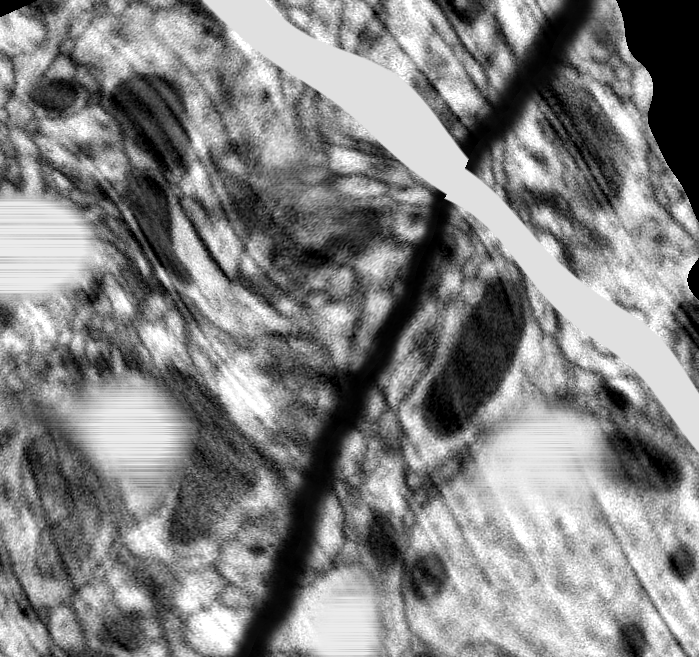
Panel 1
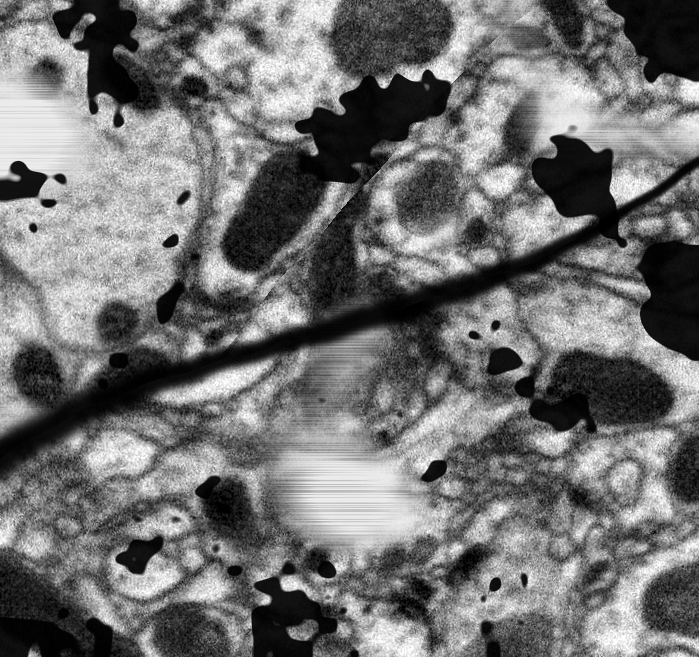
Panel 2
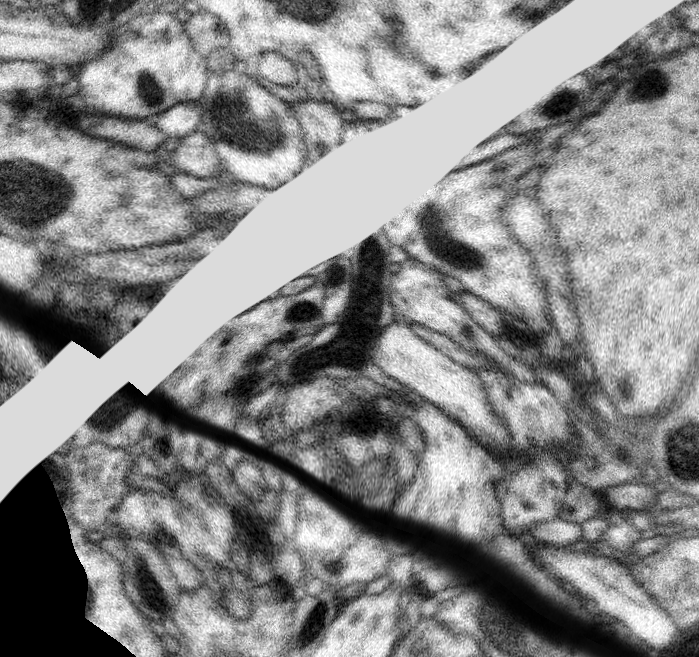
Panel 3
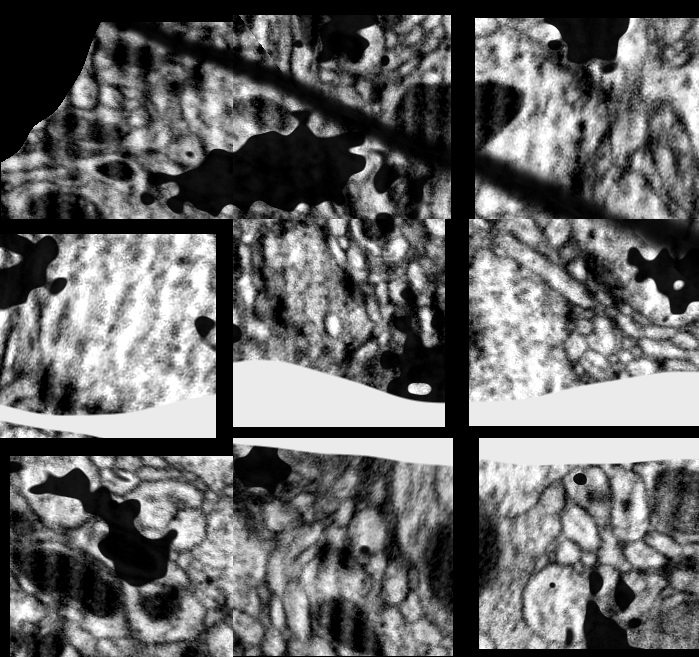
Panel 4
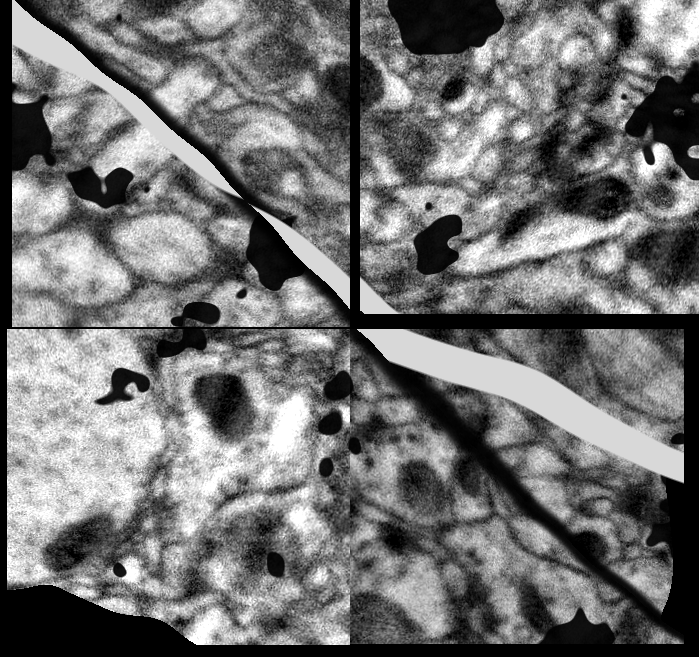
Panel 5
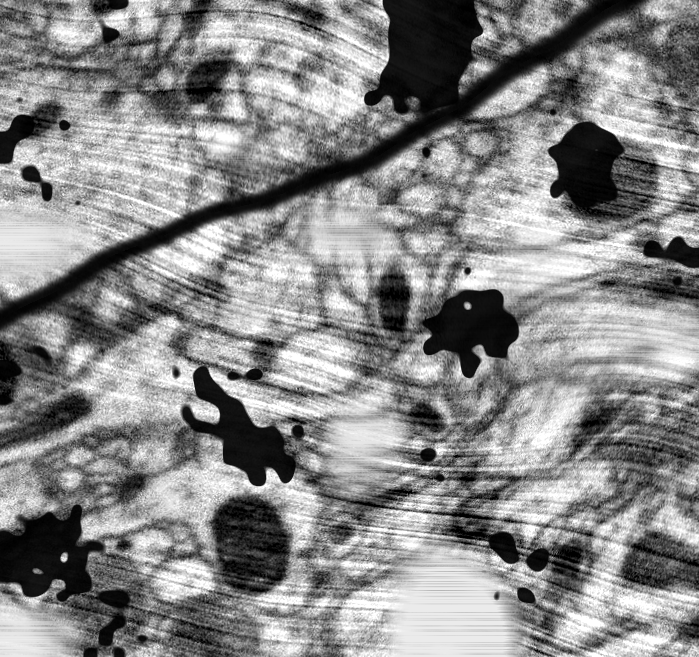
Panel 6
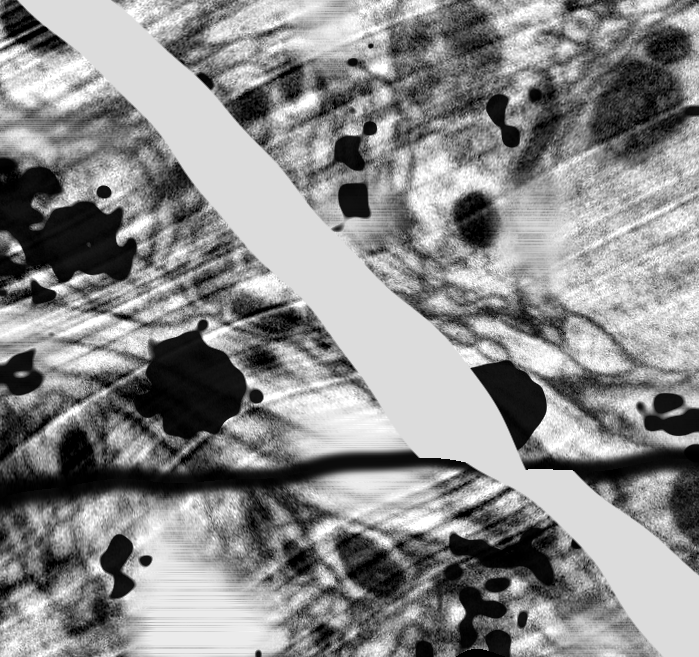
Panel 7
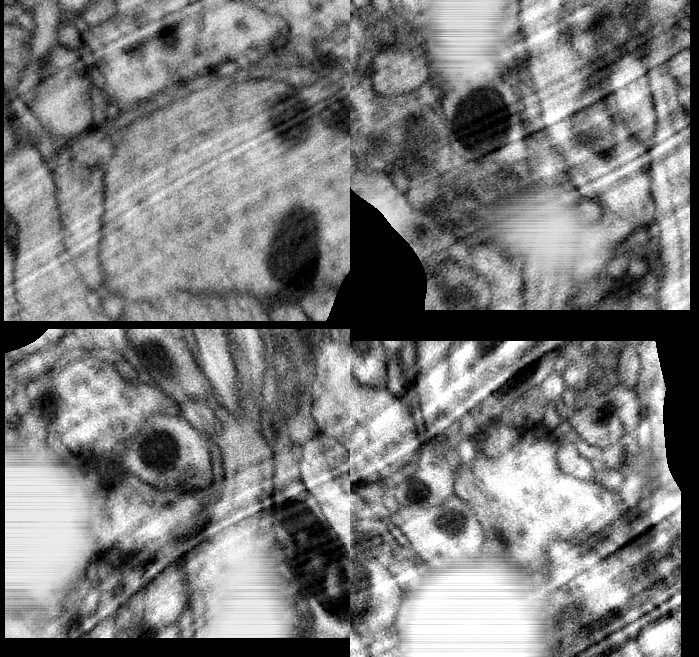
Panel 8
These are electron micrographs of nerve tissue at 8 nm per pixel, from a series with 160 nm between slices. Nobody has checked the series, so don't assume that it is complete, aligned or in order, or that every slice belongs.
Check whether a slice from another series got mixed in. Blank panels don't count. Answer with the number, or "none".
4

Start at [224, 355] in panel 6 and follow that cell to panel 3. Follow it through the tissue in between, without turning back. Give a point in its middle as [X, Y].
[441, 343]

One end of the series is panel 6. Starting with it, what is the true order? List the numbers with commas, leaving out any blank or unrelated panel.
6, 3, 2, 1, 5, 8, 7

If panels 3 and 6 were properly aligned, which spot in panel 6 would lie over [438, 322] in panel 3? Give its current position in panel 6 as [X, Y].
[263, 323]

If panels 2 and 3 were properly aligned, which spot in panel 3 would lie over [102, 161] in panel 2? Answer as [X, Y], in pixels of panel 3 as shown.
[668, 166]

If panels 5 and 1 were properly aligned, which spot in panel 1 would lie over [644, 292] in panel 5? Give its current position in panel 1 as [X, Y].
[191, 112]

